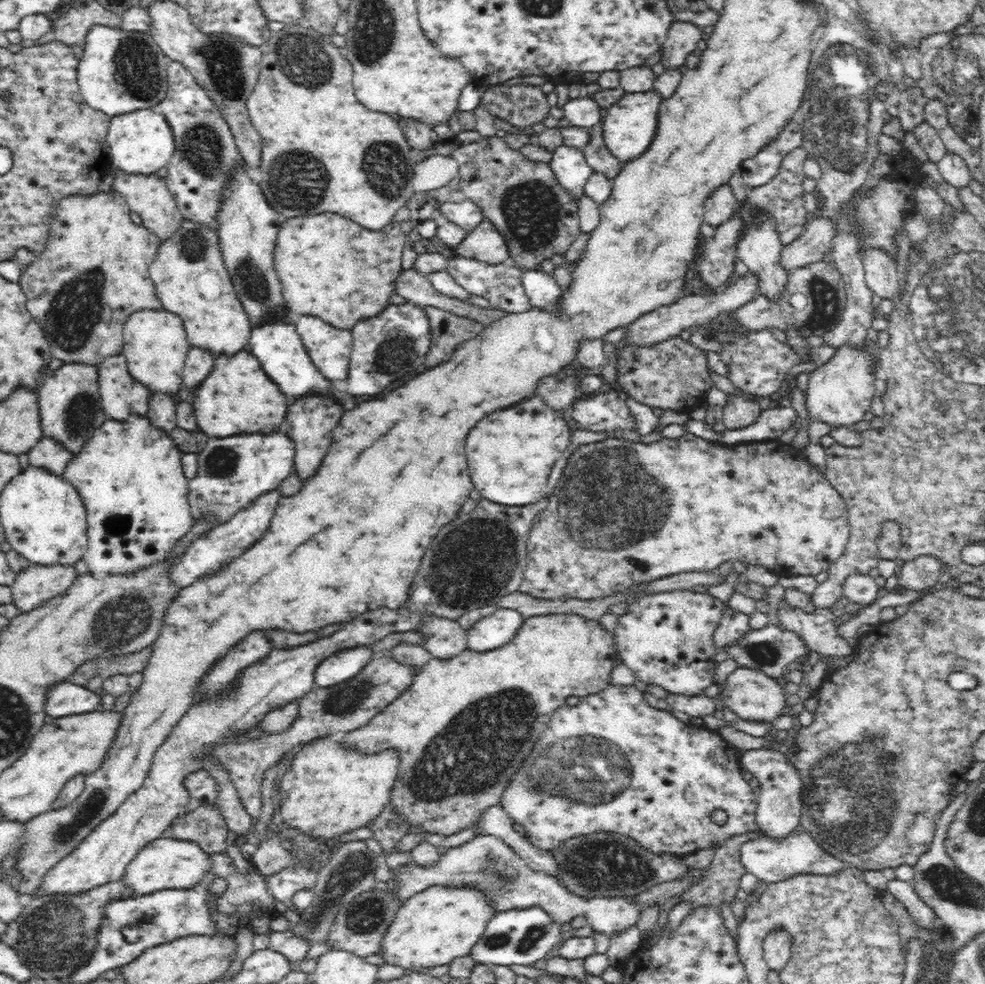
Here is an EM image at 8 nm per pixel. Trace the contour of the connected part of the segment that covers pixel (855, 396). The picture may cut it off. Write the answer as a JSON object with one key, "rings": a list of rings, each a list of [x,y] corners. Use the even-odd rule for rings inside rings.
{"rings":[[[866,340],[862,348],[850,348],[847,344],[838,346],[834,356],[809,374],[808,388],[805,393],[805,405],[812,421],[823,422],[832,429],[849,427],[860,420],[871,410],[875,397],[875,379],[878,371],[871,368],[873,354],[880,349],[876,342]]]}

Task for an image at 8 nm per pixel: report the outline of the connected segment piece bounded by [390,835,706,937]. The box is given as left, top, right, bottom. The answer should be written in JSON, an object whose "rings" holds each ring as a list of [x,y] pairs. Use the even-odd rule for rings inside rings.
{"rings":[[[478,835],[459,846],[446,849],[437,864],[428,866],[428,868],[423,868],[414,862],[406,863],[406,866],[398,866],[392,874],[394,888],[390,893],[393,898],[397,899],[397,902],[403,904],[414,894],[436,886],[436,884],[439,886],[473,886],[491,902],[496,913],[538,907],[547,912],[551,919],[560,925],[570,922],[576,916],[584,916],[591,926],[590,930],[610,937],[616,932],[622,932],[636,925],[642,910],[646,910],[648,906],[660,904],[663,908],[670,905],[688,884],[695,883],[696,877],[702,876],[704,872],[706,870],[689,869],[685,876],[656,884],[644,892],[639,892],[633,901],[625,897],[581,897],[568,891],[553,876],[535,872],[529,868],[529,865],[523,862],[519,854],[502,837]]]}

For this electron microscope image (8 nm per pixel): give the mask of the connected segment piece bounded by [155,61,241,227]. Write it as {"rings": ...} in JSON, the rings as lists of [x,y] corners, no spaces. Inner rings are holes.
{"rings":[[[171,61],[167,68],[168,90],[164,100],[156,105],[171,124],[174,133],[175,152],[166,168],[166,184],[175,196],[183,219],[192,219],[216,227],[215,216],[227,185],[228,172],[239,161],[239,148],[229,124],[216,103],[208,97],[195,76],[180,61]]]}

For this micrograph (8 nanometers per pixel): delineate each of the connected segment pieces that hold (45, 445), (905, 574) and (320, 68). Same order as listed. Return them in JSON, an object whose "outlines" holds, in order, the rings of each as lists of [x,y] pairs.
{"outlines":[[[[43,436],[28,452],[30,465],[44,467],[60,476],[73,455],[62,443],[46,436]]],[[[918,556],[914,560],[906,561],[903,566],[897,569],[899,576],[898,591],[933,590],[938,587],[938,577],[940,576],[941,564],[933,556]]],[[[306,23],[286,25],[281,30],[272,32],[272,34],[271,40],[261,47],[263,55],[259,60],[259,77],[256,86],[247,98],[249,122],[258,131],[262,141],[262,159],[260,168],[256,173],[260,177],[260,172],[262,172],[260,186],[264,184],[264,196],[268,196],[268,202],[272,204],[271,207],[280,212],[280,214],[286,214],[286,218],[312,216],[312,214],[322,214],[322,212],[336,212],[336,214],[348,216],[350,220],[356,220],[364,228],[384,228],[392,222],[392,217],[396,214],[396,211],[401,206],[404,206],[415,193],[411,186],[413,168],[415,167],[414,153],[406,140],[402,127],[392,116],[388,116],[388,113],[368,110],[366,106],[362,106],[360,100],[356,100],[355,88],[352,86],[354,70],[350,61],[340,52],[340,48],[318,35],[318,32]]]]}

